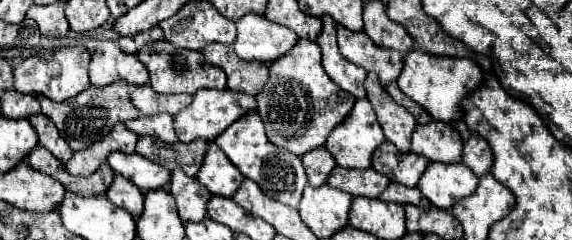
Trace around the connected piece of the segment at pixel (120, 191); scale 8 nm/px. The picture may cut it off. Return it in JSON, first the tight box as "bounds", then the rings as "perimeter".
{"bounds":[105,174,143,216],"perimeter":[[[119,174],[115,176],[105,196],[133,216],[139,216],[143,210],[143,192],[137,186],[133,186],[133,182],[129,182],[127,178],[121,178]]]}

